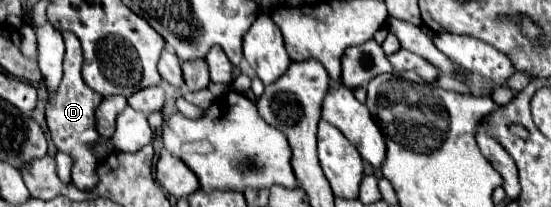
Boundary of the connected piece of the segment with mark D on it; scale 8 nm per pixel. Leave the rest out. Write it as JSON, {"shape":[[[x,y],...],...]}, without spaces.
{"shape":[[[62,32],[64,44],[66,44],[66,54],[64,54],[64,78],[58,88],[58,94],[54,100],[46,104],[46,122],[50,128],[50,136],[60,152],[66,152],[72,158],[72,182],[80,190],[94,190],[98,184],[98,164],[100,160],[94,154],[94,144],[102,138],[100,132],[96,130],[96,108],[104,100],[102,94],[96,94],[84,84],[82,78],[82,46],[76,34],[72,32]]]}

